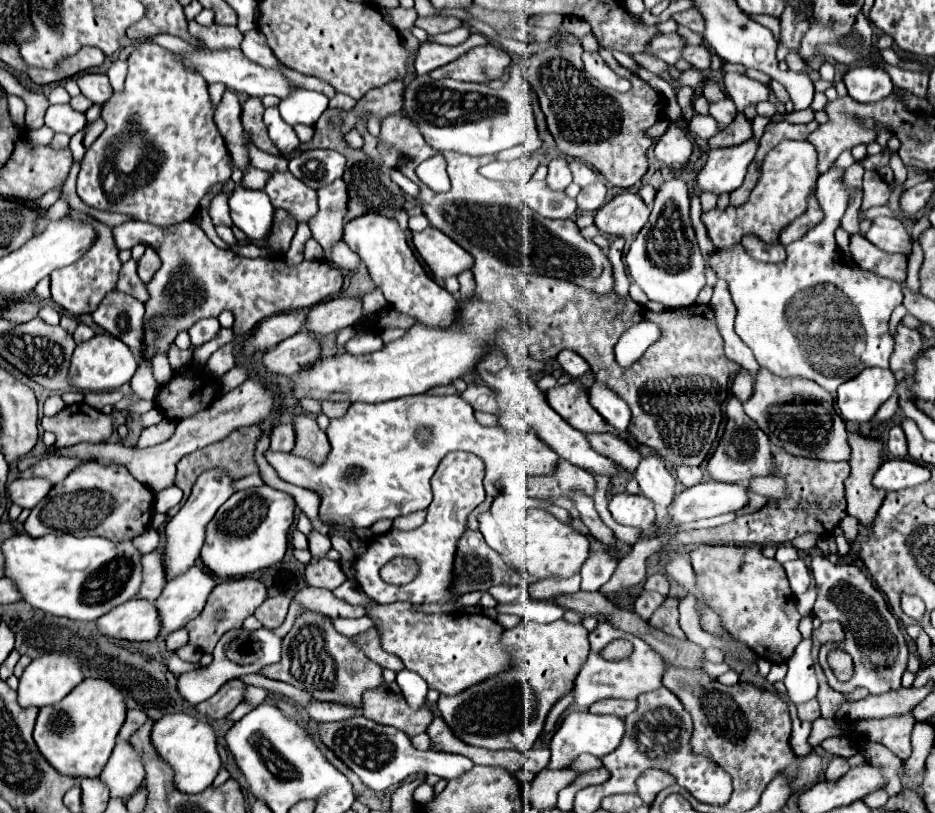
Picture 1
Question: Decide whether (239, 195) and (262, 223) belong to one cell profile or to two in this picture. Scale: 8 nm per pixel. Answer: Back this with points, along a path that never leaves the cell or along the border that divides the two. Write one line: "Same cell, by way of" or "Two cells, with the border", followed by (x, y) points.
Same cell, by way of (245, 208), (259, 218)

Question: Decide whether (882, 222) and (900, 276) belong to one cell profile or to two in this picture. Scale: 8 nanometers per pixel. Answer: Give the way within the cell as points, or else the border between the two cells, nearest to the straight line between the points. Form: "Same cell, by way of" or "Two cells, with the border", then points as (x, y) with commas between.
Two cells, with the border (865, 235), (865, 237), (872, 244), (874, 244), (874, 246), (877, 246), (878, 248), (881, 248), (882, 250), (891, 253), (902, 253), (907, 256)

